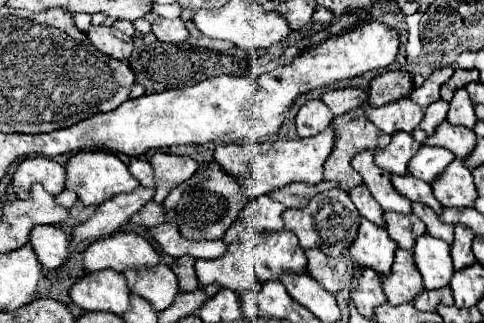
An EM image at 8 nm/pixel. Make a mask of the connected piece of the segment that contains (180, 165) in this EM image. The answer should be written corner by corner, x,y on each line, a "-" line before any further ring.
156,152
150,158
150,164
154,168
154,182
156,182
156,194
154,202
162,204
168,192
186,182
198,168
198,164
190,156
176,156
166,152

